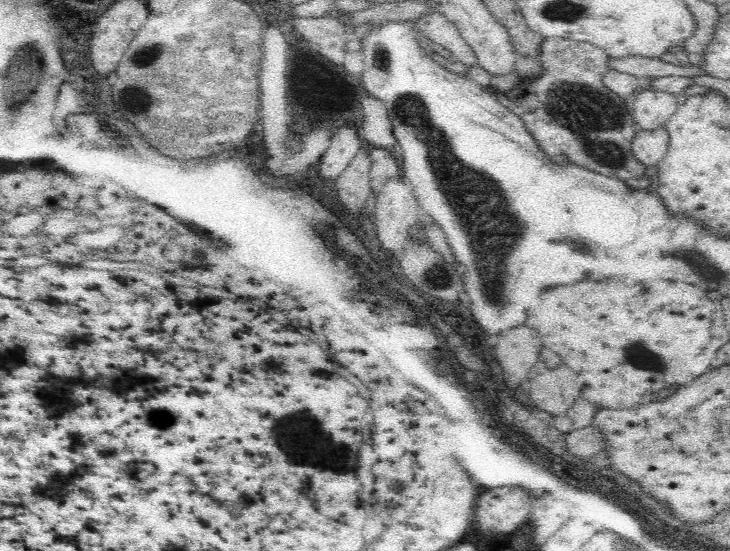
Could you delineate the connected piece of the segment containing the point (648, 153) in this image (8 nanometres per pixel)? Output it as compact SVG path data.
M665 126L656 130L642 130L637 128L631 142L631 151L644 166L657 165L667 153L669 134Z

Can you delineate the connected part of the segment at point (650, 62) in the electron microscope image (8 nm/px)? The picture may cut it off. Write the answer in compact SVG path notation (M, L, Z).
M632 55L624 58L609 58L609 68L631 76L641 78L659 78L662 76L704 76L705 70L696 64L677 66L660 58L646 58Z

